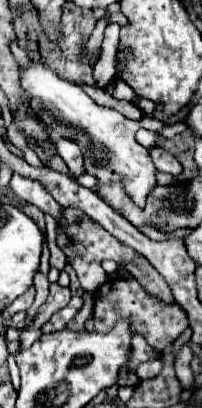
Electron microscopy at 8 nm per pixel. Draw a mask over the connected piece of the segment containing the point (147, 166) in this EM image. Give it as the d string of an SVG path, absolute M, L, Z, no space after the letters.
M28 63L20 73L22 89L34 101L32 109L46 123L48 131L56 137L76 139L84 151L86 173L94 175L100 183L124 183L126 195L138 205L144 207L152 187L156 187L156 167L146 147L142 147L134 133L140 129L140 121L130 121L122 113L96 105L82 87L60 79L50 67L42 63Z

